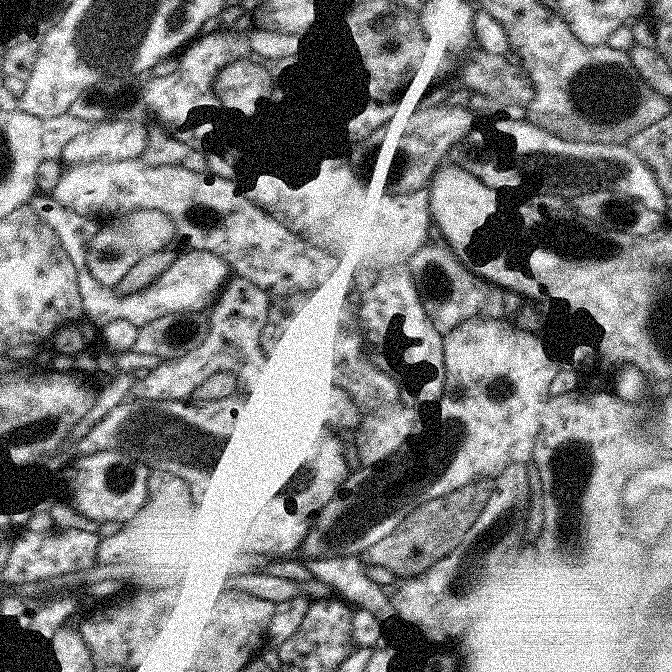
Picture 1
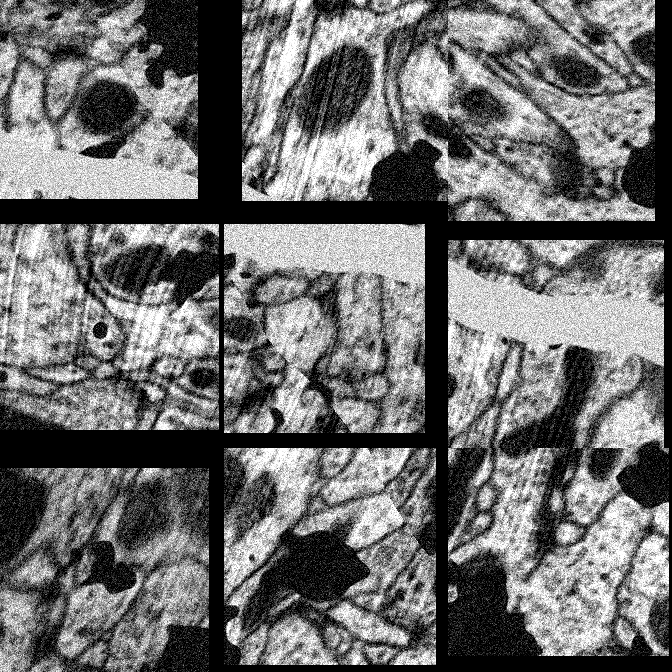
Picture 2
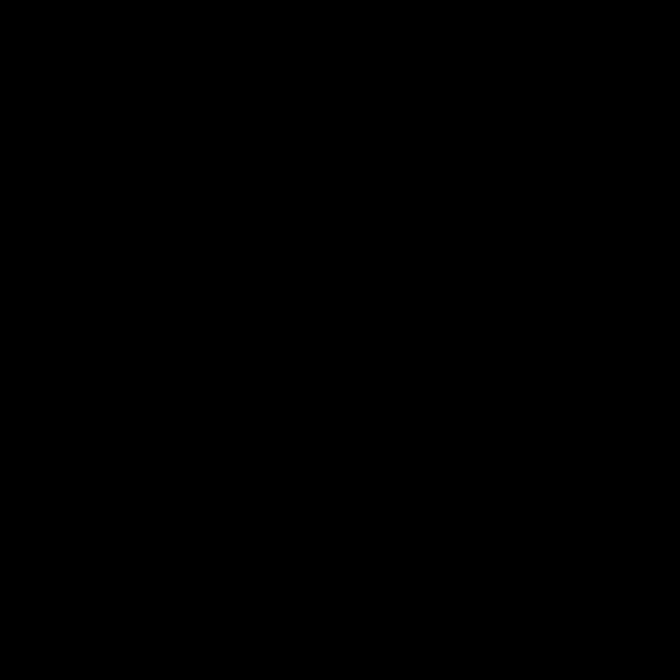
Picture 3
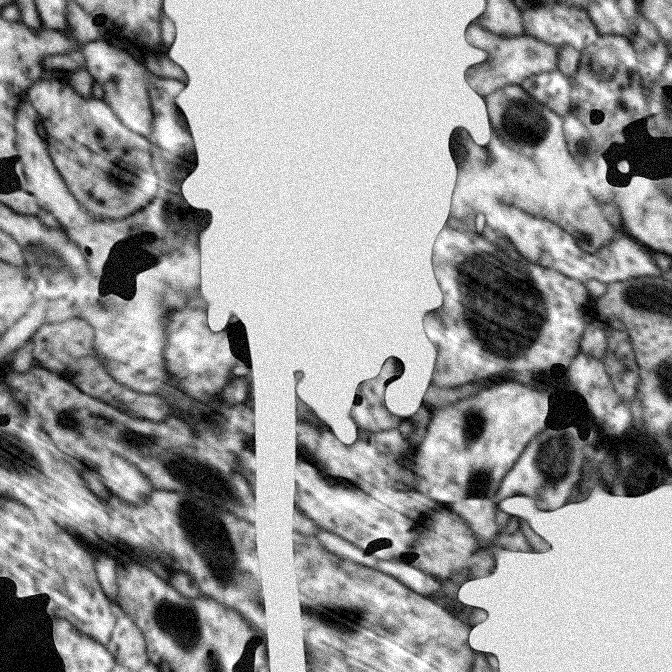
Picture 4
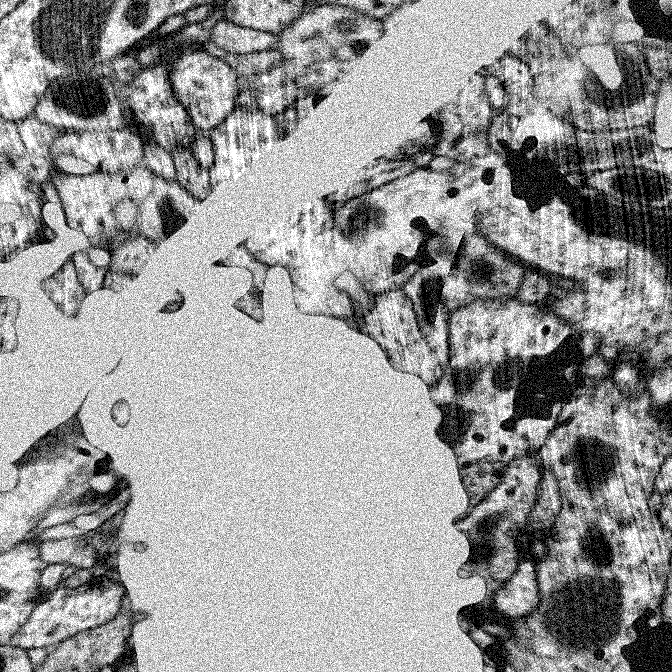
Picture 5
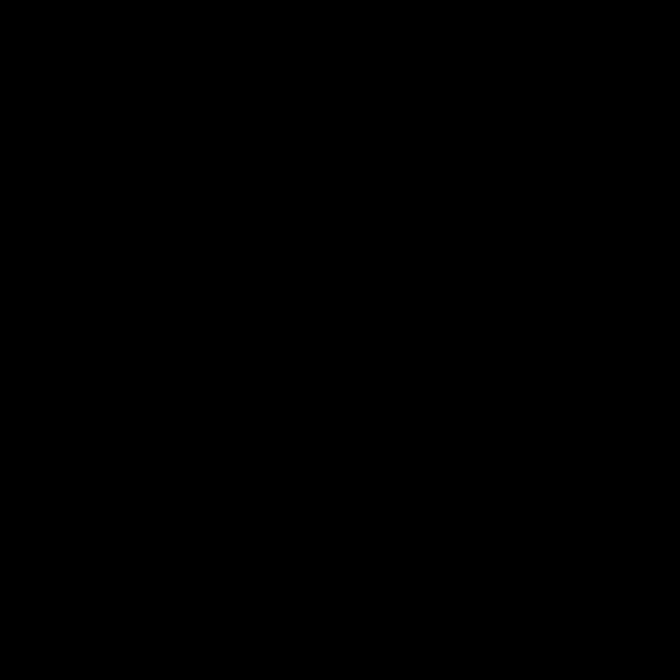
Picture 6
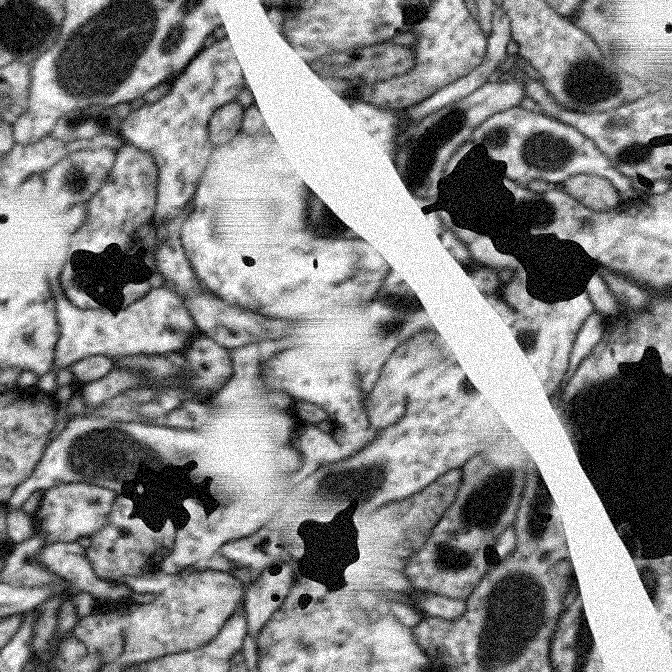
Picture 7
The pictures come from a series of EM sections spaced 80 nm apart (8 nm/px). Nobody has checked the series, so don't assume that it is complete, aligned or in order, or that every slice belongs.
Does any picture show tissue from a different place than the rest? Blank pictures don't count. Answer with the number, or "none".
none

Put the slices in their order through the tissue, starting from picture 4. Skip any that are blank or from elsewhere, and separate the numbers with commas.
4, 2, 7, 1, 5

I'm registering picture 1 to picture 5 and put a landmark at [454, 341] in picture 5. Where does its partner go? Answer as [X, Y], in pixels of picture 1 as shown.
[452, 358]

